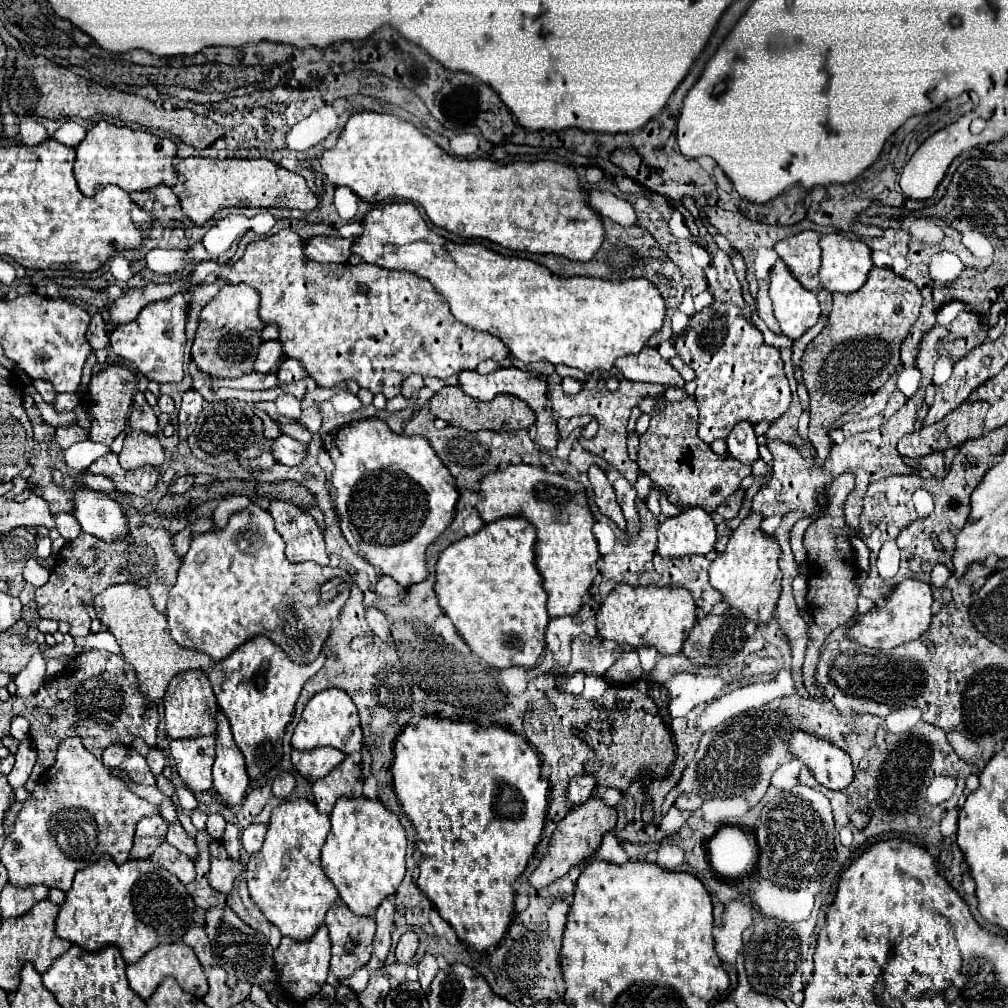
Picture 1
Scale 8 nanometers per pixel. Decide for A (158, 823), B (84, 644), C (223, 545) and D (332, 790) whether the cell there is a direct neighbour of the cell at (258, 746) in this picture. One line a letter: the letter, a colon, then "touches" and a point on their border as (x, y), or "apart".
A: apart
B: apart
C: touches (275, 644)
D: apart

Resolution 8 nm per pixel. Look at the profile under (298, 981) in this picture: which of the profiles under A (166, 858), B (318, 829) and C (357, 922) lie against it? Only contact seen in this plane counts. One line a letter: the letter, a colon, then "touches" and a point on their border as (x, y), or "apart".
A: apart
B: touches (303, 940)
C: touches (330, 945)

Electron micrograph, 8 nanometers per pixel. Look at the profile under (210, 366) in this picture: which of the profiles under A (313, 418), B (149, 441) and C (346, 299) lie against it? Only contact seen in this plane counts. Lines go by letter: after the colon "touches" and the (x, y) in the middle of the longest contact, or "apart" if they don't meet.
A: apart
B: apart
C: touches (257, 292)

